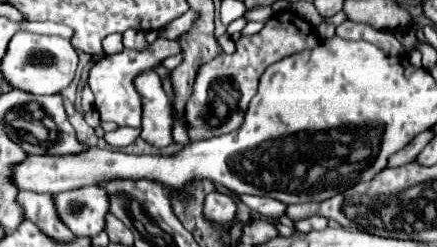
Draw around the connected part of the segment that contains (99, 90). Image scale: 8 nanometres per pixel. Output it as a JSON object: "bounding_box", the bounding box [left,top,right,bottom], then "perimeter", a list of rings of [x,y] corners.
{"bounding_box":[89,38,181,128],"perimeter":[[[157,38],[149,48],[145,50],[123,50],[119,54],[105,56],[103,60],[95,62],[89,70],[89,86],[95,94],[95,110],[101,114],[103,122],[115,122],[119,126],[131,126],[139,128],[141,126],[141,96],[135,90],[135,76],[139,76],[145,70],[159,66],[165,58],[179,54],[181,46],[177,40],[167,40],[167,38]]]}

